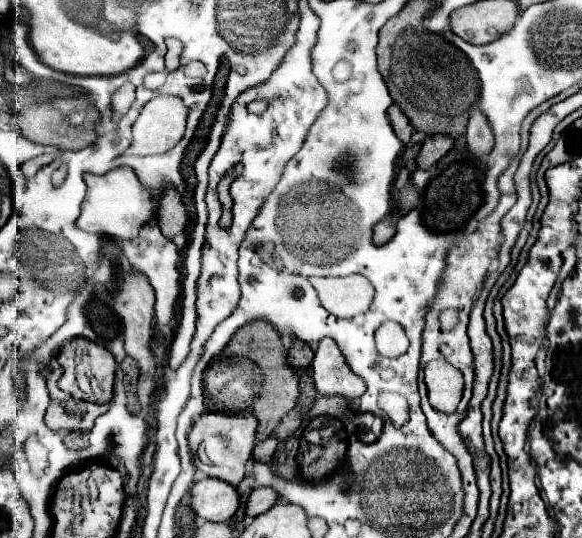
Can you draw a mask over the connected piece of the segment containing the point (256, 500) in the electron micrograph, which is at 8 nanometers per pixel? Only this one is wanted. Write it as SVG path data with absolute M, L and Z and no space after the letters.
M269 486L255 488L247 500L247 516L259 516L267 512L267 508L275 506L277 502L279 502L279 494Z

